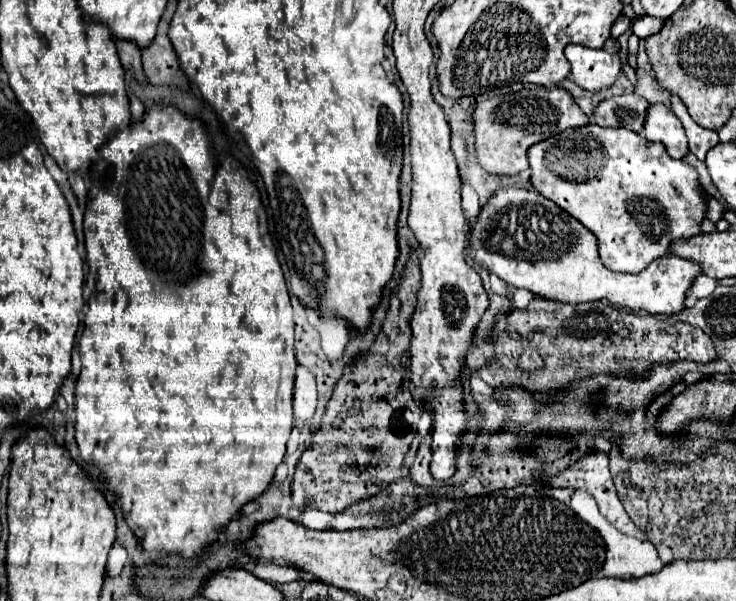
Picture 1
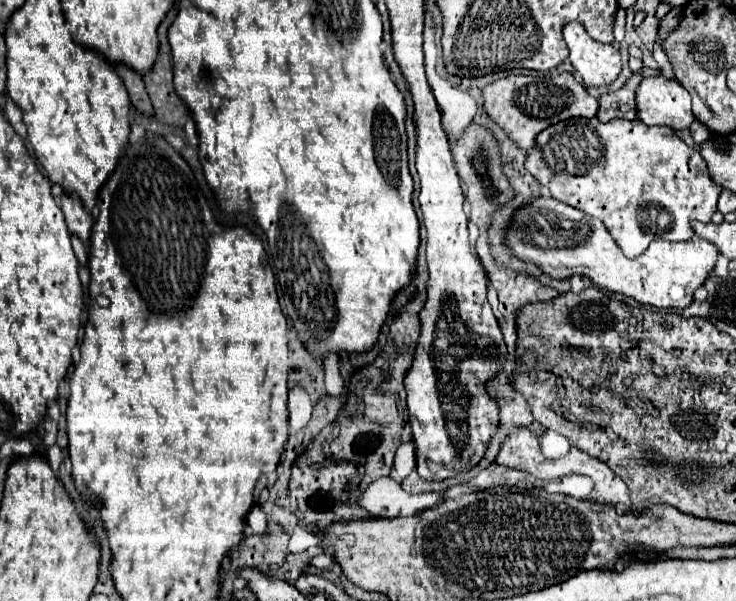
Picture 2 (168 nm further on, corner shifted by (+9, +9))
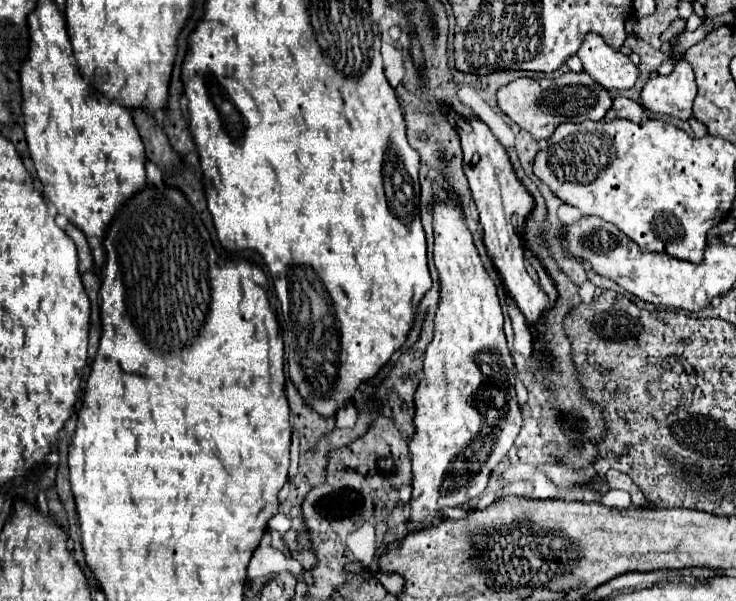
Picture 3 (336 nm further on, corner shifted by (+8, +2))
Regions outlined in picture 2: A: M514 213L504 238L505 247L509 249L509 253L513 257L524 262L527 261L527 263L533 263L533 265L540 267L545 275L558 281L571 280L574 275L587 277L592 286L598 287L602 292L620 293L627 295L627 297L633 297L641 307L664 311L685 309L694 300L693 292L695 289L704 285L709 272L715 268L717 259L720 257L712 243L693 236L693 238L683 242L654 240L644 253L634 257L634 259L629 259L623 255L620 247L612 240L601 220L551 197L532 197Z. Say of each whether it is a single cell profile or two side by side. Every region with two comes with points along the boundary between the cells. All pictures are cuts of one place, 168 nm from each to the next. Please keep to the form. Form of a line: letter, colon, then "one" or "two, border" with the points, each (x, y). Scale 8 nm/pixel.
A: one

